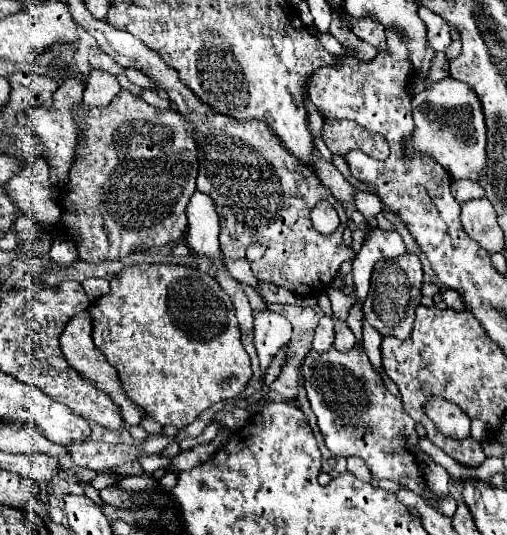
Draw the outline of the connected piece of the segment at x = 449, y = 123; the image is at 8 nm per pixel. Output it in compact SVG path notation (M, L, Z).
M444 77L438 83L428 83L424 91L412 97L412 113L414 113L414 135L410 137L410 149L414 153L432 155L450 175L452 179L478 179L486 167L486 125L480 101L476 93L456 79Z

